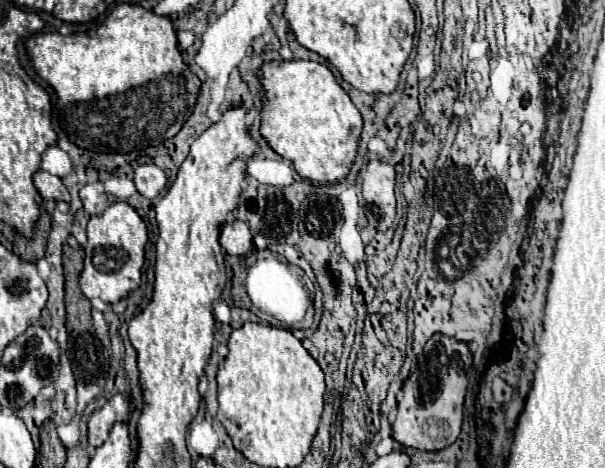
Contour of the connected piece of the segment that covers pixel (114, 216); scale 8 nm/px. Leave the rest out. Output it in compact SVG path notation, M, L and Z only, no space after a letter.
M127 202L111 204L101 216L91 216L87 224L87 246L85 246L85 268L81 274L81 290L91 298L115 304L127 298L141 284L141 266L145 262L147 224Z

